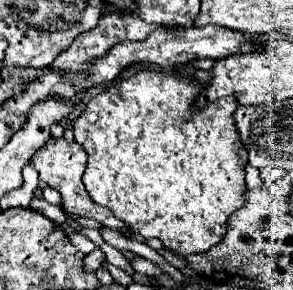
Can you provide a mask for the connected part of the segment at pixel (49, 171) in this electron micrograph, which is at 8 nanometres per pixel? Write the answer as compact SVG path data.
M52 137L52 139L48 139L46 147L40 147L40 149L32 155L32 159L30 159L28 163L38 169L40 181L44 181L48 187L56 189L56 191L62 195L62 209L64 209L64 211L68 211L68 213L72 213L72 215L80 215L80 217L90 217L90 219L98 221L100 225L106 225L106 227L110 227L110 229L122 233L124 237L132 239L132 233L134 233L134 231L130 229L130 225L126 225L126 223L122 223L120 219L116 219L114 213L112 213L108 207L100 207L98 203L94 203L94 201L90 199L88 191L86 191L86 187L84 187L84 183L82 183L82 175L84 175L84 171L86 171L86 163L88 163L88 153L82 149L80 143L76 143L76 141L70 143L70 141L66 141L64 137L60 137L60 139Z

